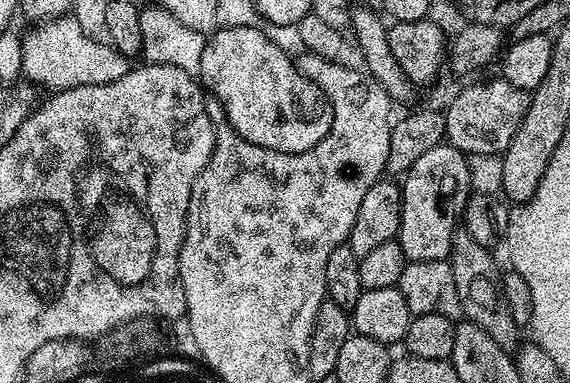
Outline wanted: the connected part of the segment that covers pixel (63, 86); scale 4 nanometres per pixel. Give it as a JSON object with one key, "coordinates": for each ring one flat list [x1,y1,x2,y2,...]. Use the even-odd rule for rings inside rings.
{"coordinates":[[61,16,47,21,39,21,25,35,21,35,22,51,20,64,21,77,35,87,44,86,48,92,71,90,77,86,95,86,120,80,132,68,127,55,120,53,105,42,97,42,80,28,73,16]]}

